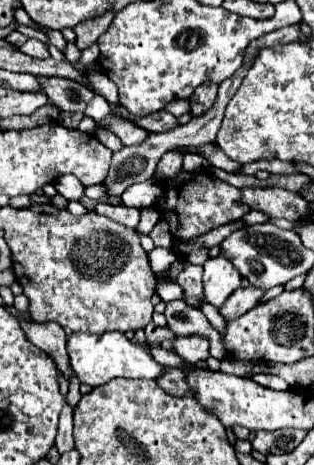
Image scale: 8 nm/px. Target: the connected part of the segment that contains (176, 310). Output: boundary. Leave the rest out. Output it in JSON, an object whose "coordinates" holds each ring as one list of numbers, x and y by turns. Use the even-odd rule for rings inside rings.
{"coordinates":[[171,300,167,302,167,326,177,334,177,336,205,336,211,342,211,356,223,360,225,358,225,348,221,344,219,332,209,324,205,314,187,304,185,300]]}

